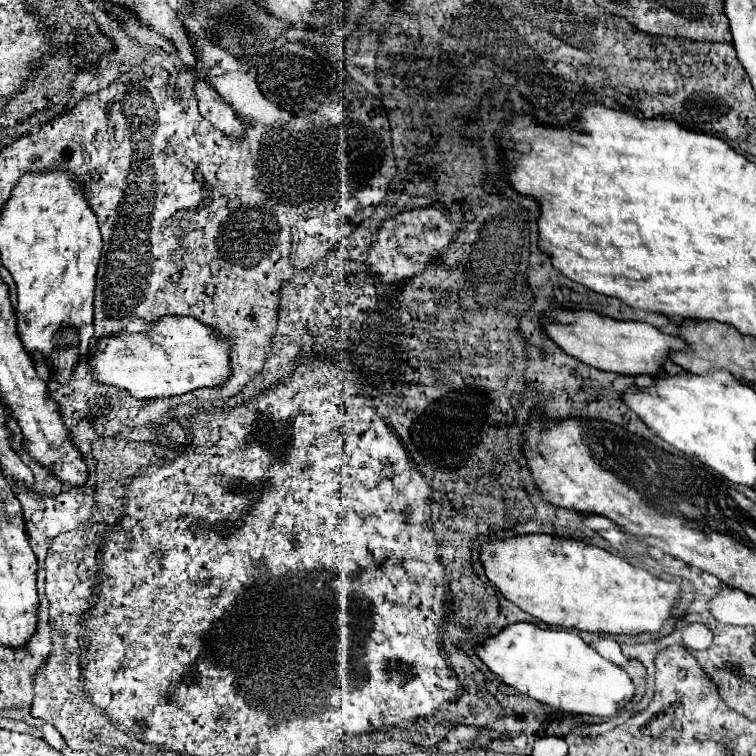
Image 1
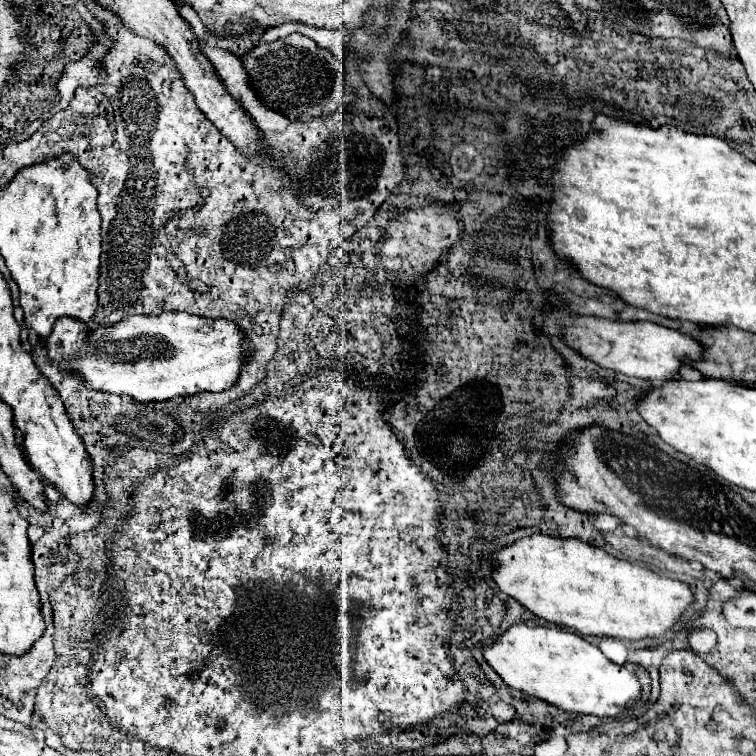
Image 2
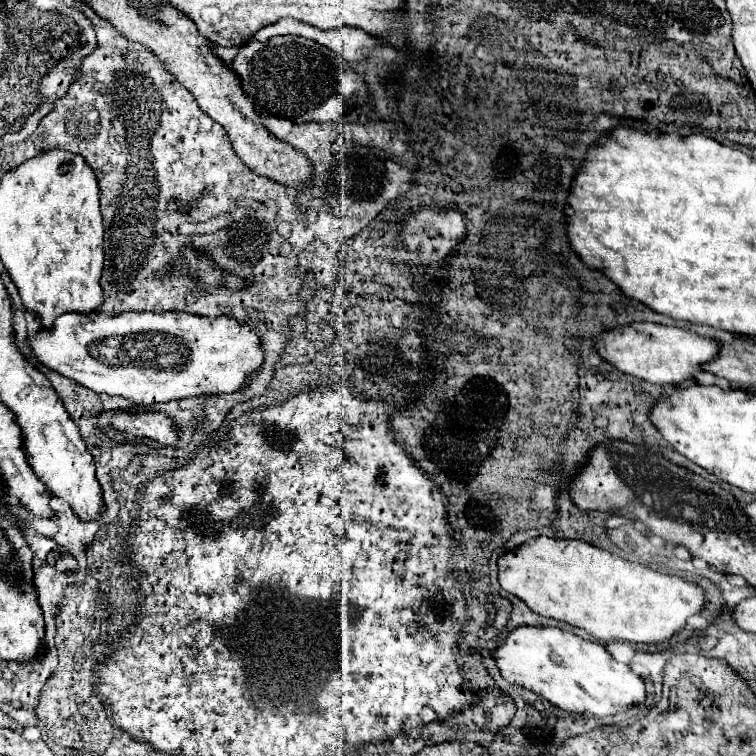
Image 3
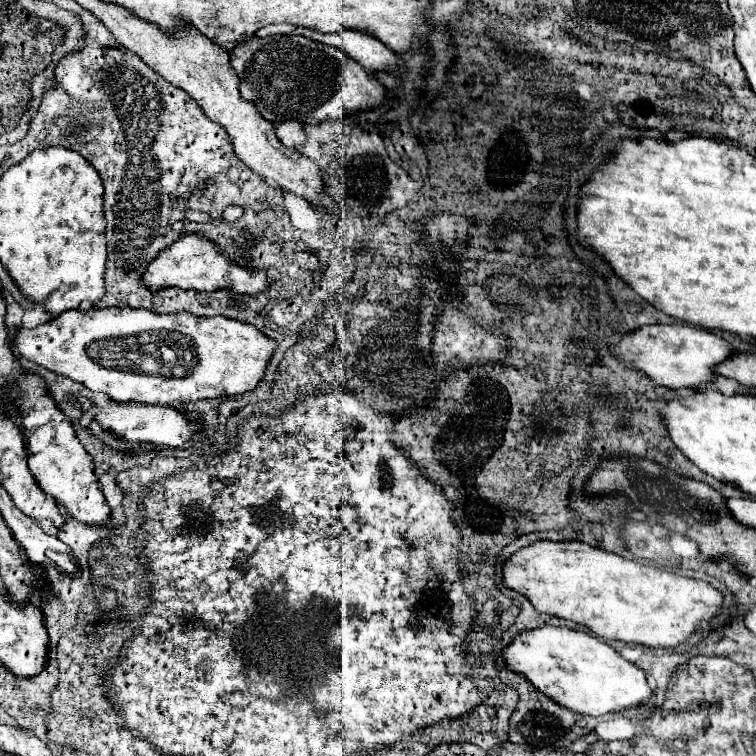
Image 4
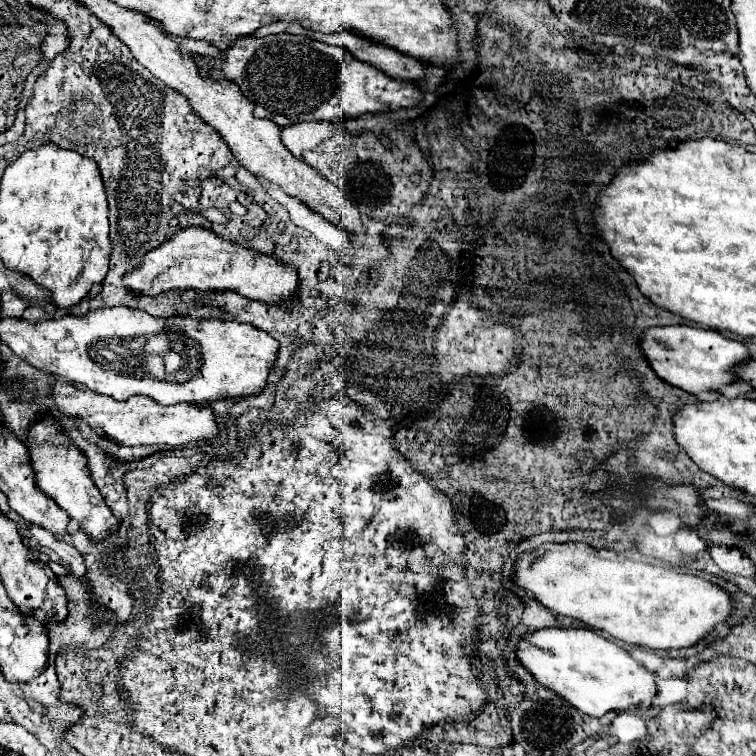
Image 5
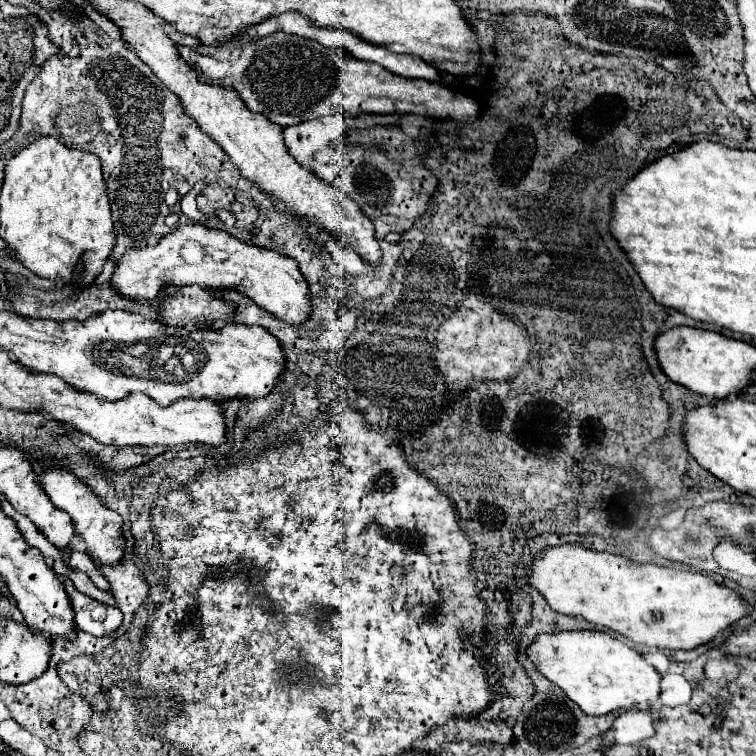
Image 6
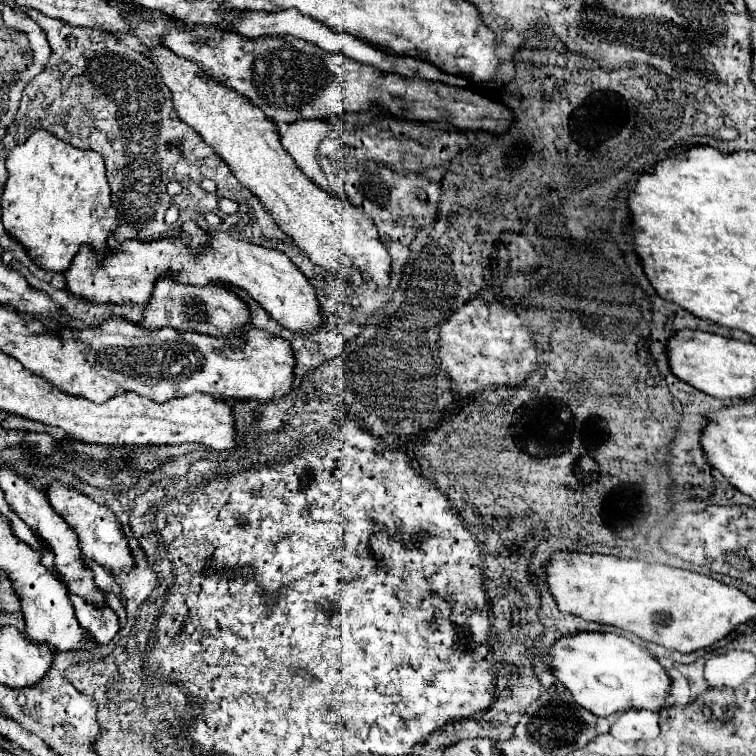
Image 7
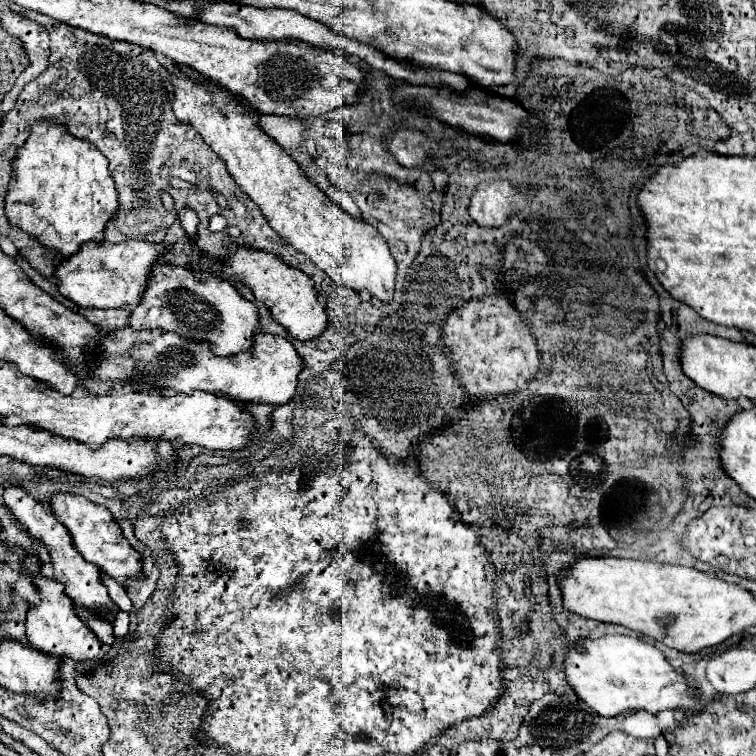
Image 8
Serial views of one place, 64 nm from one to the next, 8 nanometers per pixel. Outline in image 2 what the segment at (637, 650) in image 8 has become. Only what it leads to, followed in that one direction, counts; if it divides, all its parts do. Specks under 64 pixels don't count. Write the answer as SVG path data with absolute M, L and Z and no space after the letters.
M514 624L484 648L486 662L510 686L574 714L616 716L616 712L640 698L640 682L624 666L610 662L598 646L574 632Z

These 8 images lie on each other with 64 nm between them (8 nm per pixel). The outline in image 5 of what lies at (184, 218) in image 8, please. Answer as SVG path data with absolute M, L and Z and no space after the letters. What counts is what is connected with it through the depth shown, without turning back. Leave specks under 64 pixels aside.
M180 228L172 240L154 248L144 256L140 268L130 270L124 276L124 284L136 294L158 296L174 288L180 290L232 290L250 300L260 300L266 304L286 306L290 298L296 296L298 278L296 268L284 266L274 256L256 256L248 248L236 246L218 238L214 232L204 228Z

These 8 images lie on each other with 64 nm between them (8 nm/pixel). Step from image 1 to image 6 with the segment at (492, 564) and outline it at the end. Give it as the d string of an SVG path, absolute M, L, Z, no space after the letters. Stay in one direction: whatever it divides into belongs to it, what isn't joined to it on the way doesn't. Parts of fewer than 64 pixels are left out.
M562 544L562 546L544 548L532 558L526 578L528 584L546 598L552 610L568 616L582 616L592 624L610 628L616 634L636 644L646 644L650 648L692 650L700 644L710 642L720 630L728 628L732 622L746 616L746 612L752 612L752 608L734 590L716 584L708 576L674 570L658 564L638 564L610 552L588 550L580 544Z

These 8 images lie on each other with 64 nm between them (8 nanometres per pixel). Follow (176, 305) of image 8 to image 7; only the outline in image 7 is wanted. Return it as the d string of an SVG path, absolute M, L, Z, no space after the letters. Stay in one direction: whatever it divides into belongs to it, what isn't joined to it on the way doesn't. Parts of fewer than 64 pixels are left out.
M164 276L156 282L152 298L144 310L144 320L140 322L144 328L164 328L172 326L180 332L198 332L198 334L210 334L220 336L228 340L230 346L240 344L240 334L246 330L246 324L250 322L248 306L230 290L226 290L220 284L208 284L208 286L190 286L174 282L170 276Z

